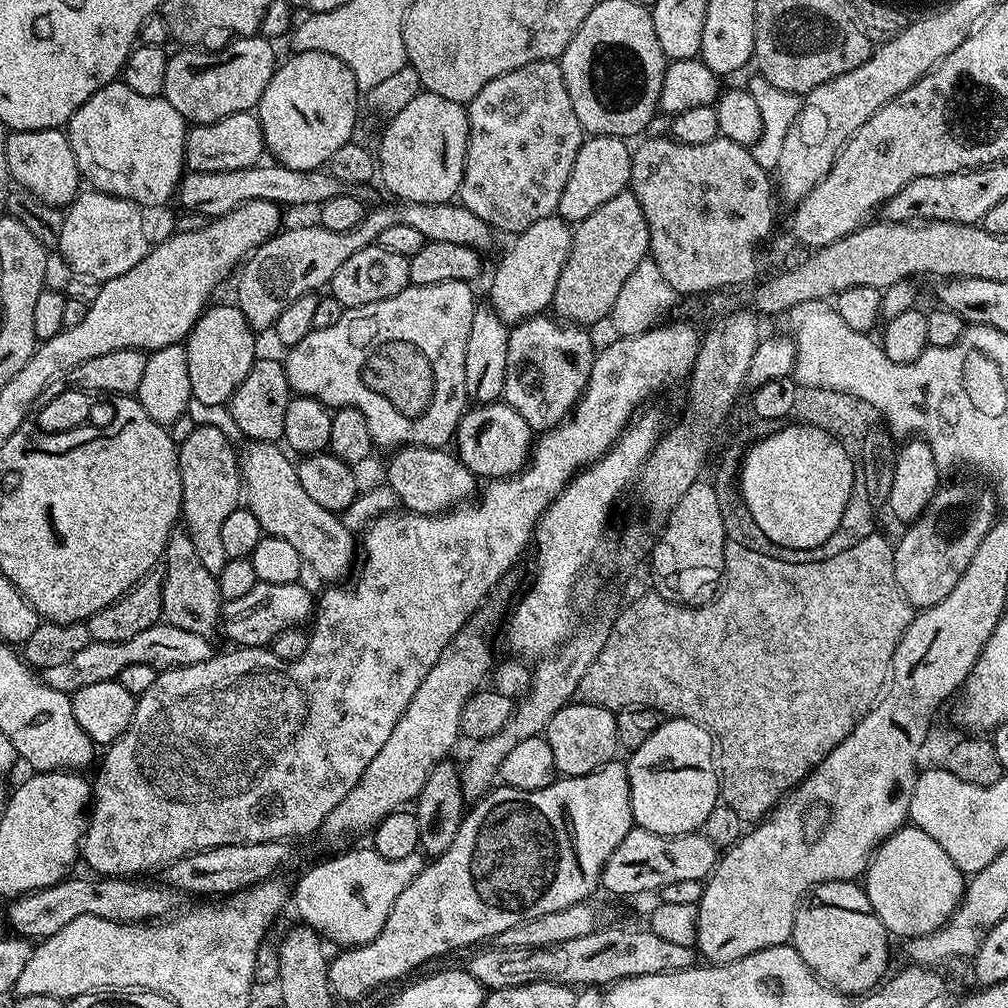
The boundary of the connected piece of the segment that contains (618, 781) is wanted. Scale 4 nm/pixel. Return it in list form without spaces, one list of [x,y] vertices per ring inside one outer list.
[[[620,758],[585,776],[557,778],[542,790],[493,787],[487,796],[471,805],[447,850],[425,863],[418,878],[398,894],[398,902],[394,902],[379,938],[369,944],[345,947],[328,960],[333,997],[337,1001],[360,1000],[371,988],[398,980],[435,956],[444,956],[455,948],[471,949],[502,934],[502,930],[510,930],[510,926],[518,926],[518,922],[585,903],[591,897],[588,895],[600,888],[600,875],[610,854],[618,850],[618,842],[633,827],[628,765]]]

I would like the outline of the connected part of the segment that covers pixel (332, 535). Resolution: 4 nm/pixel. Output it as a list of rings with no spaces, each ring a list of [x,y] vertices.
[[[252,442],[249,448],[242,452],[240,461],[240,479],[242,481],[242,496],[246,501],[246,507],[252,511],[254,518],[262,526],[265,536],[283,538],[298,550],[301,560],[320,580],[324,582],[340,582],[344,575],[352,568],[352,559],[358,556],[358,540],[354,532],[347,528],[343,519],[337,513],[318,506],[307,496],[306,490],[302,490],[302,482],[298,482],[296,464],[288,461],[280,453],[281,445],[276,442]]]

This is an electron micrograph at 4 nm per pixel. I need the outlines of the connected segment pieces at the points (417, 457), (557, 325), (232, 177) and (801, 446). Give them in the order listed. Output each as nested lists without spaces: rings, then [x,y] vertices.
[[[410,444],[395,449],[388,460],[386,483],[393,488],[399,503],[409,513],[421,516],[443,514],[453,506],[471,501],[478,492],[478,477],[473,474],[459,456],[444,448],[423,448]]]
[[[552,314],[532,316],[511,325],[502,400],[518,410],[537,433],[547,432],[569,419],[579,402],[598,351],[588,332],[591,331],[587,327],[565,322]]]
[[[261,162],[255,168],[246,170],[226,170],[225,172],[189,171],[176,189],[175,199],[188,212],[201,212],[204,218],[215,218],[230,214],[246,202],[273,200],[275,204],[325,204],[330,198],[353,195],[353,185],[338,182],[338,178],[328,175],[327,171],[299,172],[283,168],[275,162]]]
[[[816,425],[781,430],[780,436],[766,438],[764,444],[759,444],[755,450],[748,455],[748,468],[745,468],[743,465],[740,466],[738,487],[744,506],[749,508],[750,514],[753,515],[754,522],[758,524],[758,528],[770,538],[770,541],[776,544],[813,545],[822,543],[824,537],[831,534],[833,528],[839,526],[840,515],[846,510],[846,504],[850,499],[851,487],[854,486],[858,468],[855,463],[847,463],[844,460],[844,452],[839,452],[836,448],[836,444],[831,444],[828,441],[828,436],[822,434],[823,430],[823,427],[817,427]]]

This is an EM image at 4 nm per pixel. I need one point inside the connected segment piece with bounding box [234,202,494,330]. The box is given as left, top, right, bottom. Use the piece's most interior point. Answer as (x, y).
(296, 262)

